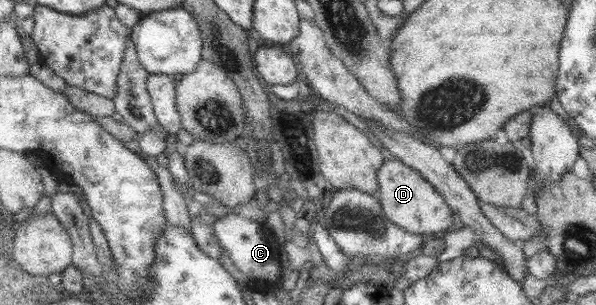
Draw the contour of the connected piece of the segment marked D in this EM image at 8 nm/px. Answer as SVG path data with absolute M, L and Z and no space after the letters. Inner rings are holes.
M398 160L388 161L379 171L380 192L378 197L383 203L388 219L418 235L441 233L456 223L455 211L448 200L440 193L435 184L430 183L422 172Z

